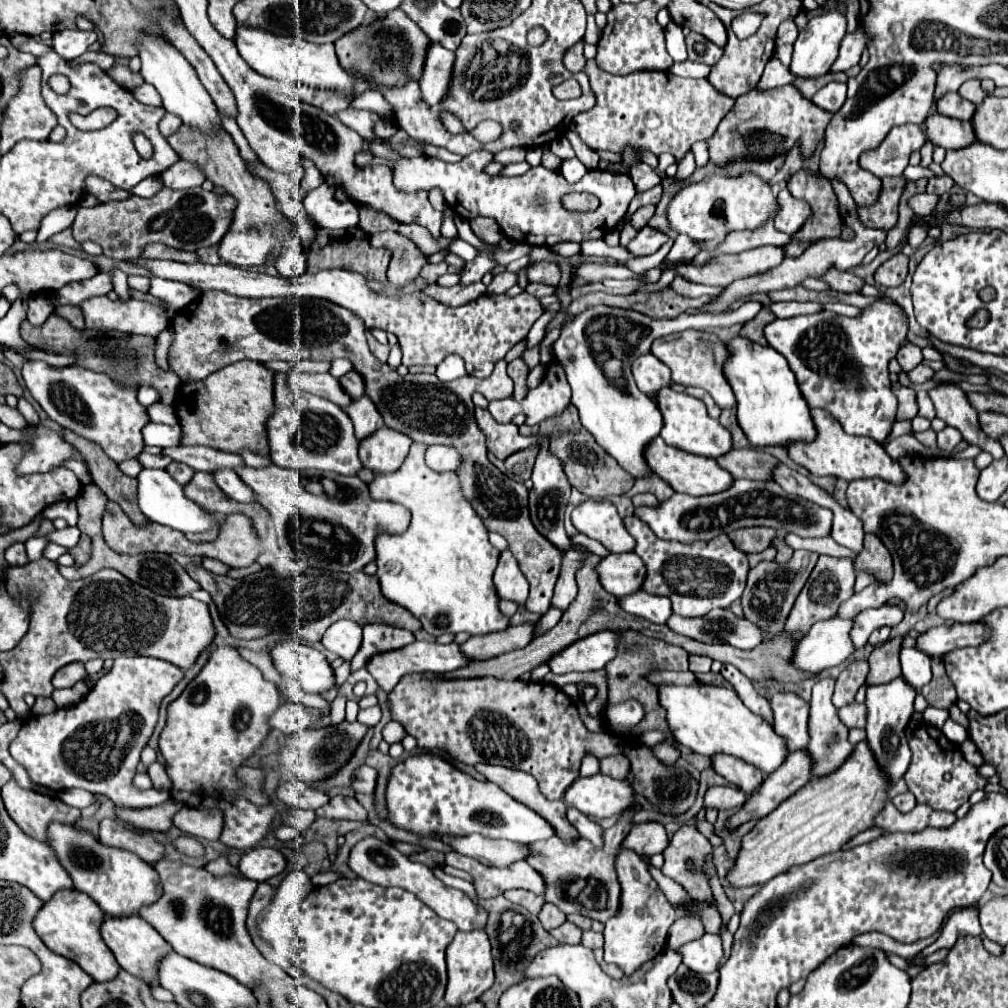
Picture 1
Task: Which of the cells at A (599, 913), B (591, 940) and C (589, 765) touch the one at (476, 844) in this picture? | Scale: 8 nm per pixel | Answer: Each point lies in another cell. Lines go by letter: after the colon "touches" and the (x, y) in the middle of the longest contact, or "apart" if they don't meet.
A: touches (530, 852)
B: apart
C: apart

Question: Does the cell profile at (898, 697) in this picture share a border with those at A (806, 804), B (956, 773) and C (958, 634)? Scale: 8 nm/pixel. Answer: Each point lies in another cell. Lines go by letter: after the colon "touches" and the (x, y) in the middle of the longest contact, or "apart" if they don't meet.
A: touches (877, 762)
B: touches (910, 759)
C: apart

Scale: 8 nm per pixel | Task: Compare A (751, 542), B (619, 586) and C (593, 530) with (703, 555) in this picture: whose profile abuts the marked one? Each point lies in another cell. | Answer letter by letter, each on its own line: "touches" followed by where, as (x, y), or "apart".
A: touches (735, 546)
B: touches (643, 565)
C: touches (629, 534)

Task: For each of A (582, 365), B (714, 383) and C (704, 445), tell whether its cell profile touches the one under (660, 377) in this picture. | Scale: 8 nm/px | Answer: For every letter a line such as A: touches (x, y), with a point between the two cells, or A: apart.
A: touches (635, 380)
B: touches (665, 365)
C: touches (661, 389)

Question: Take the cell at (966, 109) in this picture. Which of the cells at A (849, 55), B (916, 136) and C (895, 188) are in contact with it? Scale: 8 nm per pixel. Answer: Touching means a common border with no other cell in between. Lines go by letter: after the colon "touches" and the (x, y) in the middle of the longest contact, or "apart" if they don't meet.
A: apart
B: apart
C: apart

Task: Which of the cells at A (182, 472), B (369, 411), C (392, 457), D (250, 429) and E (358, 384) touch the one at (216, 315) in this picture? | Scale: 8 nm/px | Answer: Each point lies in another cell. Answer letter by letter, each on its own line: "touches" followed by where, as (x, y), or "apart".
A: apart
B: touches (376, 408)
C: touches (399, 431)
D: touches (224, 367)
E: touches (362, 378)

